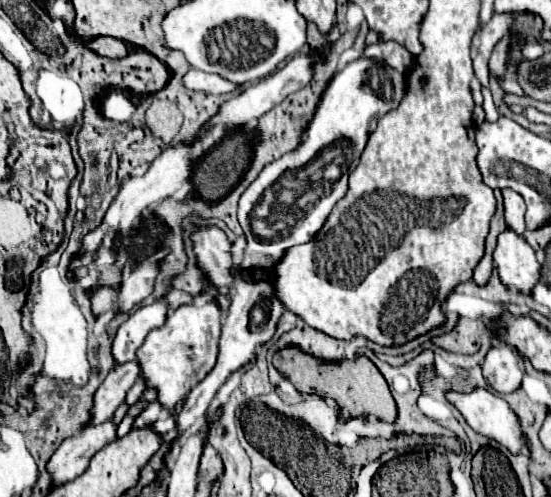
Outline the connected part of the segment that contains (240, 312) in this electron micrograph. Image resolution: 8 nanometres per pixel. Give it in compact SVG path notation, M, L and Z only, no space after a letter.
M237 279L233 283L233 293L231 293L231 307L229 307L229 315L223 317L223 327L221 327L221 339L219 339L219 357L217 357L217 365L213 367L213 371L185 397L183 409L175 415L177 421L177 437L171 445L171 449L175 449L181 441L181 437L185 435L185 431L195 423L197 417L203 417L209 401L215 397L217 389L225 383L225 379L237 371L239 367L243 367L245 363L249 363L255 357L255 347L263 345L265 341L269 341L275 333L275 325L279 321L283 313L283 305L279 303L279 299L273 293L273 287L269 283L247 283L243 279Z

